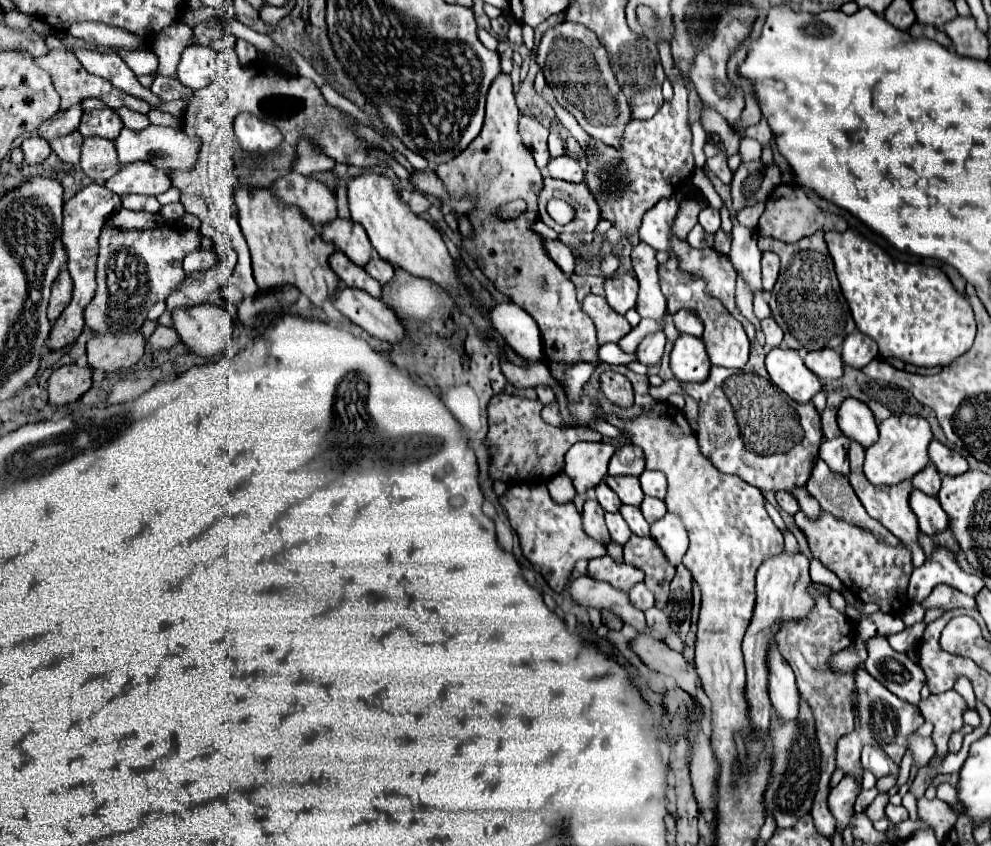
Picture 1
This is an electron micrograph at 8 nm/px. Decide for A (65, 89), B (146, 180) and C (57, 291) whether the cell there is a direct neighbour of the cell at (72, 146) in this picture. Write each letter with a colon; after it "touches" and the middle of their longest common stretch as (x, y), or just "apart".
A: apart
B: apart
C: apart

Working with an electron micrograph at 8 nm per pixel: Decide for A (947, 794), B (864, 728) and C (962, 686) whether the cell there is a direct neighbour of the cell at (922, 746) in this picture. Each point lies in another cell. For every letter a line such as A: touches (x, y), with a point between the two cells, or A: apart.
A: apart
B: touches (906, 740)
C: apart

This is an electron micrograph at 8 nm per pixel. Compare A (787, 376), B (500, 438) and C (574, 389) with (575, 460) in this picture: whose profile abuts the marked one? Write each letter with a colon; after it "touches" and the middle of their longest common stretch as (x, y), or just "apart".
A: apart
B: touches (575, 443)
C: apart

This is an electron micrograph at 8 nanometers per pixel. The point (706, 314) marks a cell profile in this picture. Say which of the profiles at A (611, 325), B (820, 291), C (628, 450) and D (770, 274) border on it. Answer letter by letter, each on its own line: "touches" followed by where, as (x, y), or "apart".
A: apart
B: apart
C: apart
D: apart

